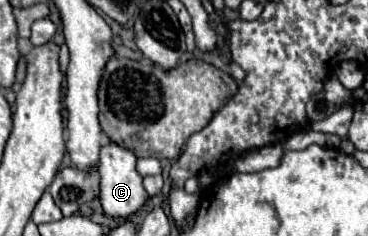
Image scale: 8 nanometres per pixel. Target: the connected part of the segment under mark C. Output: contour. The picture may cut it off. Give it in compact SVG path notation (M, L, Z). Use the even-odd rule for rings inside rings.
M109 143L101 149L101 161L99 161L99 175L101 175L101 205L105 215L113 219L127 219L129 215L137 213L149 199L147 191L143 189L143 177L135 169L137 157L127 151L121 145Z

